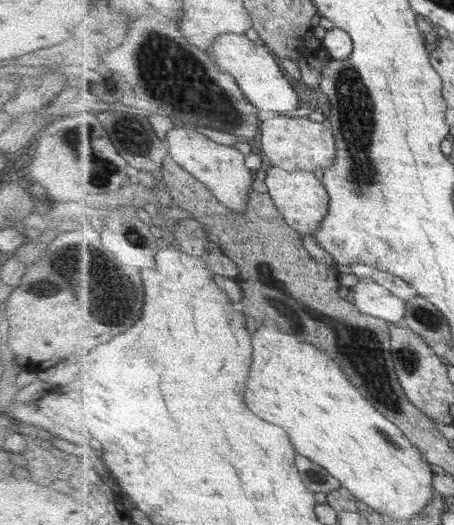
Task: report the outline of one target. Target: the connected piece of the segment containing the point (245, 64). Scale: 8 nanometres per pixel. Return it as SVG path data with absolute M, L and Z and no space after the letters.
M225 34L216 38L215 62L221 66L223 72L229 72L237 78L241 90L255 104L255 108L259 110L259 121L263 122L272 117L285 117L284 112L291 112L299 106L299 94L293 88L288 78L285 78L283 70L281 70L280 61L265 46L259 44L259 41L249 40L243 34Z

